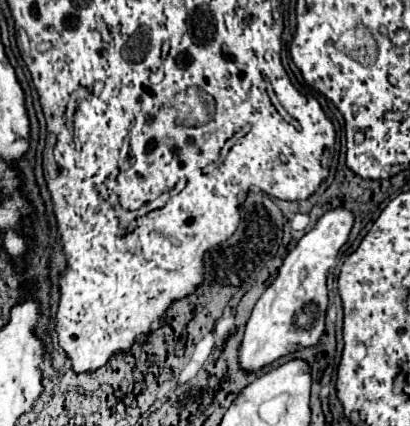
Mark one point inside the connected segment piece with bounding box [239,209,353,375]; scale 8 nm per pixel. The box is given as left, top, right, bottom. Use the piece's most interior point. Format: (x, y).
(290, 315)

